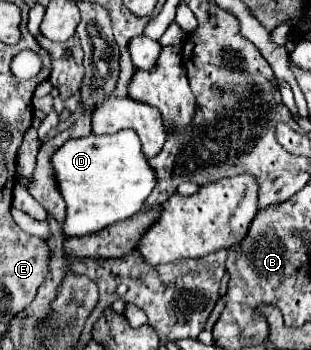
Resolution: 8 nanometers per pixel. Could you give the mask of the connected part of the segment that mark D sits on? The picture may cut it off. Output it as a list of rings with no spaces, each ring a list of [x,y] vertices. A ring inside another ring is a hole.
[[[119,130],[111,136],[89,134],[67,140],[51,158],[59,190],[67,202],[65,234],[85,236],[137,214],[155,188],[157,176],[149,160],[143,158],[141,142],[135,130]]]

